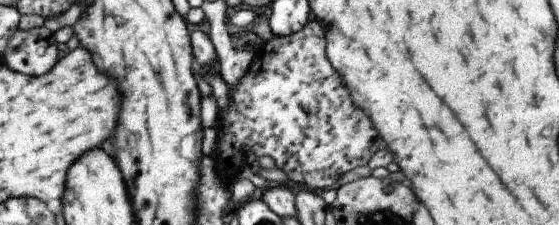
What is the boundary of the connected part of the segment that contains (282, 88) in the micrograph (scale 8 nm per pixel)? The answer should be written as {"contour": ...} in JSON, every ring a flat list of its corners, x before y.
{"contour":[[317,20,309,21,305,25,305,28,302,28,295,34,290,34,286,37,273,35,270,40,264,42,259,53,255,53,251,66,242,80,237,85,229,86,232,95,228,108,222,113,221,119,217,118,216,128,219,130,219,134,217,139,218,150,215,159,218,164,218,177,223,177,226,181,229,181,230,184,233,184,233,180,238,180,237,170,239,170,241,165,247,164,252,159,257,159,261,156,271,156,273,162,275,162,275,166,281,168,285,174,289,175,291,186,301,186,321,193,326,189,329,190,345,172,349,172,349,170,353,170,353,168,357,168,357,166,365,166,377,150,387,150,385,140,377,134,377,130,373,132,373,122,369,122,369,116,367,116,359,106,353,104,354,100,351,98,346,84,342,81,342,76,333,68,333,65,327,58,326,46,325,31,321,23]]}

